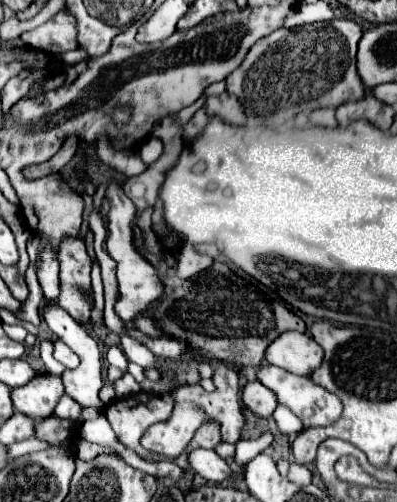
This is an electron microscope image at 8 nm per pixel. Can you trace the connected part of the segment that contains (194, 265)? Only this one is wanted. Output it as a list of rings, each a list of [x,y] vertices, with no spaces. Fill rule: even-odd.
[[[185,245],[181,255],[179,255],[179,263],[177,263],[177,273],[181,279],[189,279],[189,277],[195,277],[197,273],[209,269],[213,263],[211,257],[203,257],[203,255],[197,255],[193,251],[191,245]]]

